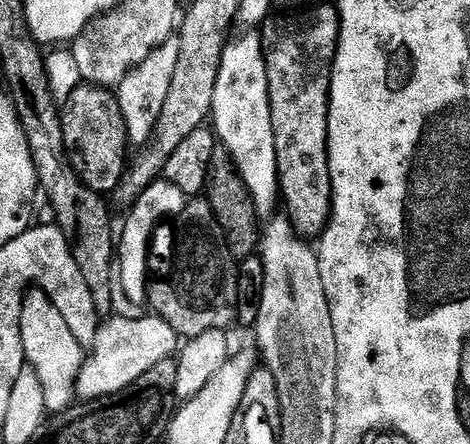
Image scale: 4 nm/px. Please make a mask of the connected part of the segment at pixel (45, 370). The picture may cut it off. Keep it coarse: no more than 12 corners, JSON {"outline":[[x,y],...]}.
{"outline":[[38,287],[26,294],[26,363],[53,407],[87,358]]}

